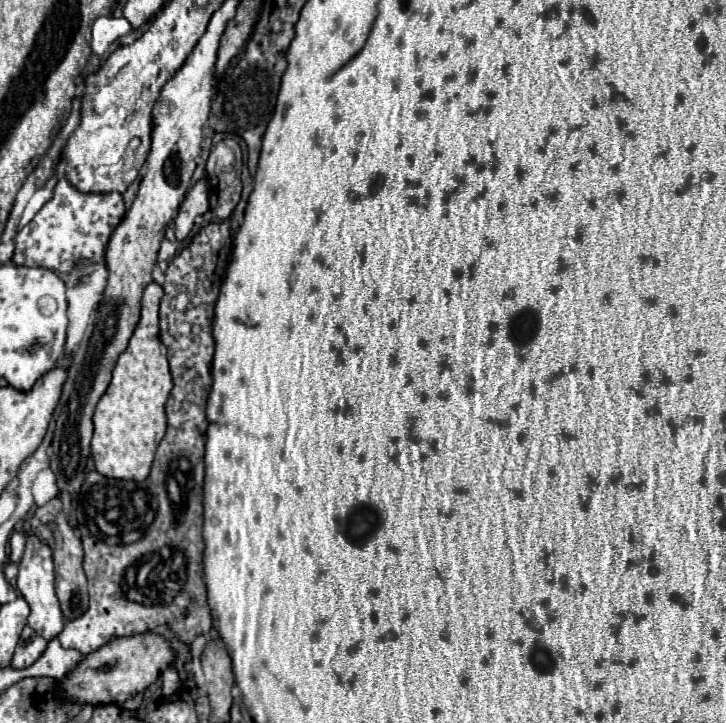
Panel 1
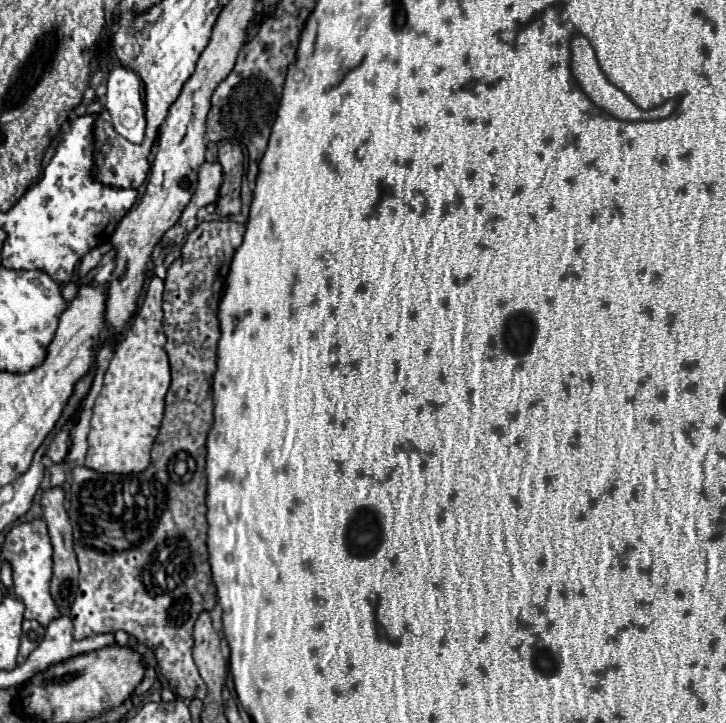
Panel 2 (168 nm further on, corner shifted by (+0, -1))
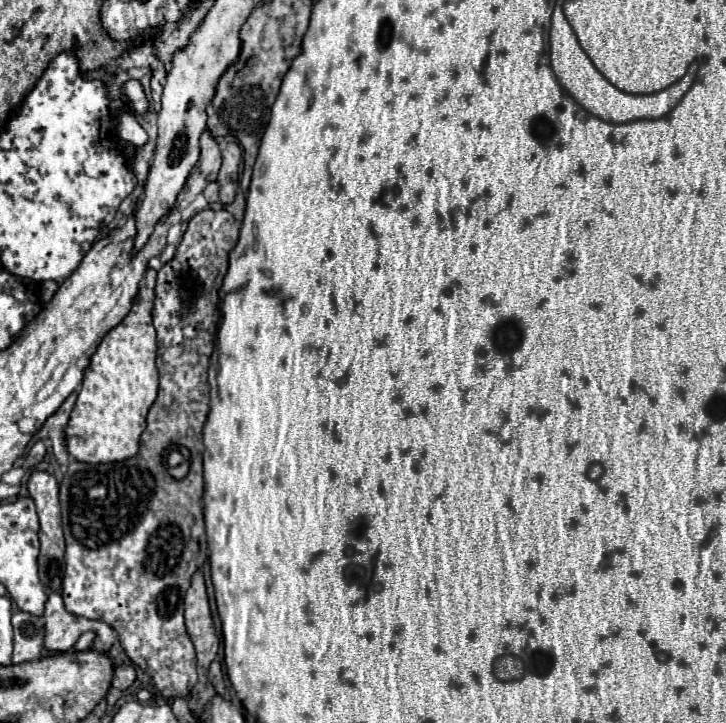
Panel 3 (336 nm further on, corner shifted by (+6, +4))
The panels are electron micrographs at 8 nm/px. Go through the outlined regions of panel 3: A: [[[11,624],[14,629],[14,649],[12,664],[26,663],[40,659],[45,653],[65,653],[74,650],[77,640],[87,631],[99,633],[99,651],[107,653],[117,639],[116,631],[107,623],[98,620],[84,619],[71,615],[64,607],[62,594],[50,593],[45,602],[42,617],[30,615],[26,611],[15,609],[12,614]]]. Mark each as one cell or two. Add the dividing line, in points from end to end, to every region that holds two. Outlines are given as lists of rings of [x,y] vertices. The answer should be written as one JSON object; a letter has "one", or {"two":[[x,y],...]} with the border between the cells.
{"A":{"two":[[42,617],[44,634],[44,650]]}}

